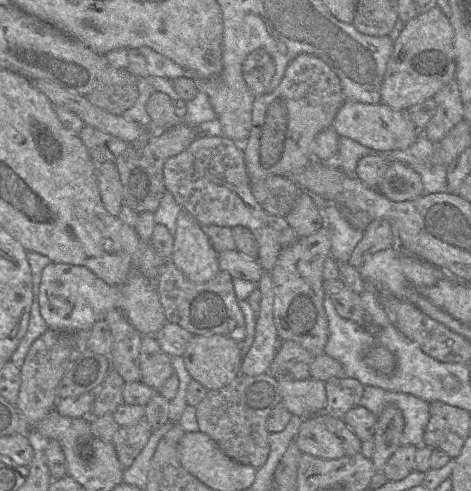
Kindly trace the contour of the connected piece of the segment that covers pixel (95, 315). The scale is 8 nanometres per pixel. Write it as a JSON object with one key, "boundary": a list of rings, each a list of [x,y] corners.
{"boundary":[[[51,261],[42,271],[38,301],[48,328],[58,331],[90,330],[97,321],[105,320],[105,315],[113,308],[119,310],[141,335],[155,335],[166,323],[155,282],[136,270],[131,271],[123,283],[109,286],[86,267]]]}

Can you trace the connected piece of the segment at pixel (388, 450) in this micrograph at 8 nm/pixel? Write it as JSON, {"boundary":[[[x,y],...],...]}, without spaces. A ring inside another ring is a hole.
{"boundary":[[[395,405],[387,406],[377,417],[371,460],[377,472],[381,472],[395,450],[401,445],[404,417]]]}

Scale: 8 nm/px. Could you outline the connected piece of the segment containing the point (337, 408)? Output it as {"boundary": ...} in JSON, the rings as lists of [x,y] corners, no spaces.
{"boundary":[[[332,378],[325,382],[326,406],[324,412],[335,418],[343,418],[345,413],[357,406],[363,395],[364,385],[354,378]]]}

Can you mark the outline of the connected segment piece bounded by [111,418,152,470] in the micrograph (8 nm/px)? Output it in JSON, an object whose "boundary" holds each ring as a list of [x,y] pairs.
{"boundary":[[[145,418],[131,426],[120,427],[115,433],[113,444],[123,470],[129,468],[146,445],[152,428]]]}

